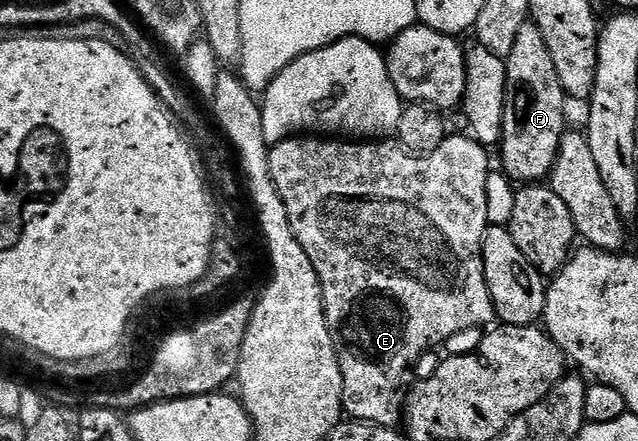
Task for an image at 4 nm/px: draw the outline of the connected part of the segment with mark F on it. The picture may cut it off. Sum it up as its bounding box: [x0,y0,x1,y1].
[498,22,566,185]

